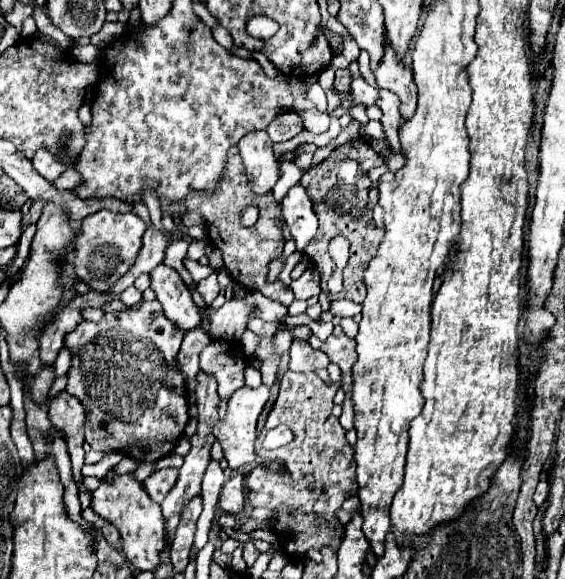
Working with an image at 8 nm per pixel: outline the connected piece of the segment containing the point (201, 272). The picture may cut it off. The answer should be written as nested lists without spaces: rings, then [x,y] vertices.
[[[186,259],[186,269],[190,271],[190,275],[192,275],[192,279],[198,283],[198,281],[202,281],[202,279],[206,279],[210,273],[212,273],[212,269],[208,267],[208,265],[198,265],[196,261],[190,261],[190,259]]]

